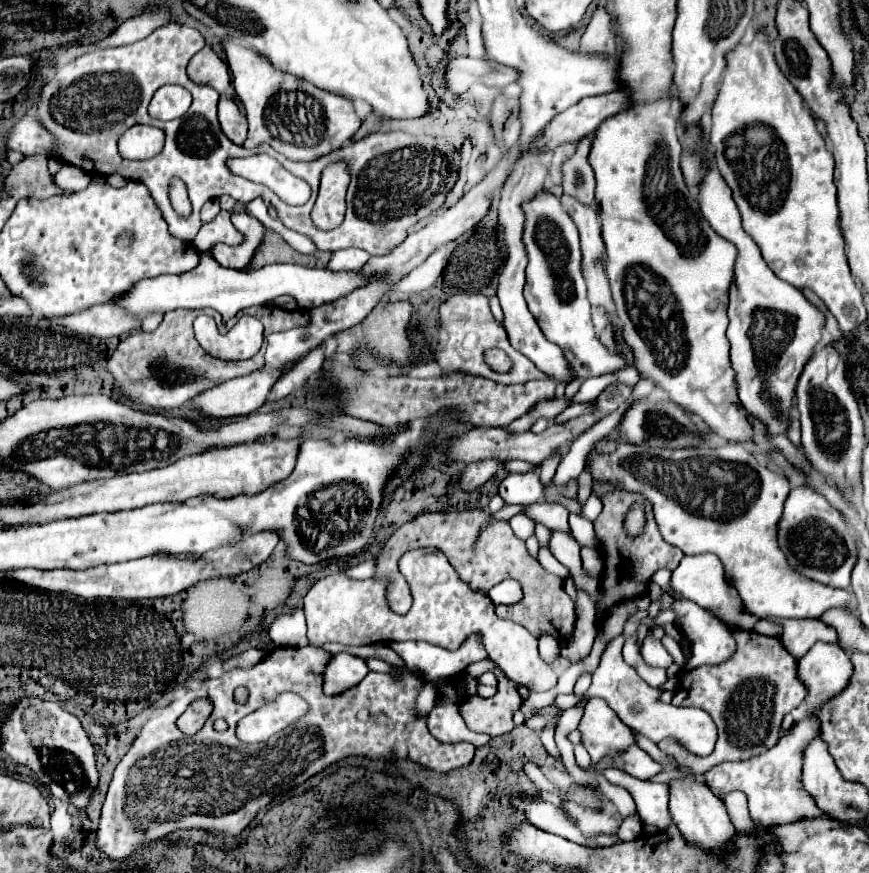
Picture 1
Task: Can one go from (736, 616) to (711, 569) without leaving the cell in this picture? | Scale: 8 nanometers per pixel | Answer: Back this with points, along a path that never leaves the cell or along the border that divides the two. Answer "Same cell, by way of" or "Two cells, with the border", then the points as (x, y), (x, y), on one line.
Same cell, by way of (720, 593)

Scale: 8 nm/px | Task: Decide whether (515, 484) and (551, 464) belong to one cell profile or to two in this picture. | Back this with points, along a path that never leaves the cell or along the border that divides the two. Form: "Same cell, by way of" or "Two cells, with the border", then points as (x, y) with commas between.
Two cells, with the border (537, 472), (541, 480), (541, 484), (546, 489)

